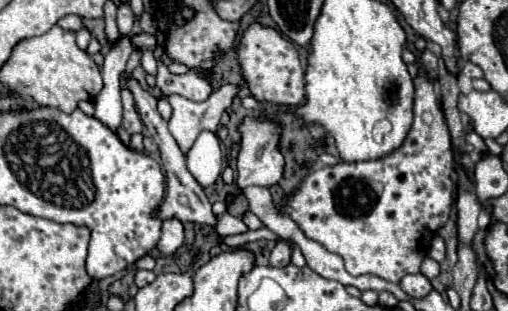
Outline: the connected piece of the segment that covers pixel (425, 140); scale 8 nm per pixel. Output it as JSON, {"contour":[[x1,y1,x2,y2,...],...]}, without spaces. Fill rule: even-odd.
{"contour":[[424,70,414,80,416,96,414,96,414,124,404,138,404,142,392,150,390,154,376,160,362,162,338,162,334,166,324,166,312,170,282,202,282,212,288,212,290,218,300,226,300,230,310,238,320,242,328,252,342,256,346,270,352,276,374,274,388,282,398,284,398,280,406,274,420,272,420,264,428,254,428,246,438,230,446,224,452,206,454,182,450,178,450,168,454,166,452,140,440,110,440,100,434,94,432,82,426,78],[430,112,432,122,426,124,422,114]]}

